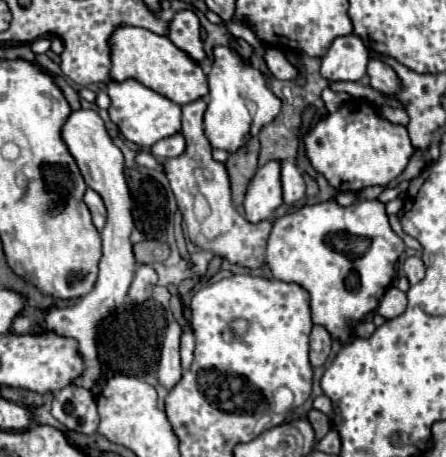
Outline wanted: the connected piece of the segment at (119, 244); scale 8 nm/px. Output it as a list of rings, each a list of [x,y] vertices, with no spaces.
[[[79,109],[71,111],[67,117],[63,129],[61,129],[63,141],[73,155],[85,183],[89,189],[97,191],[107,207],[107,225],[101,231],[103,237],[103,257],[99,263],[99,279],[89,295],[79,299],[75,305],[67,307],[55,307],[49,309],[45,315],[47,329],[63,335],[63,337],[73,337],[79,343],[79,351],[83,359],[91,359],[97,355],[95,347],[95,333],[97,333],[97,323],[109,315],[109,311],[117,309],[125,299],[129,285],[133,281],[133,271],[135,271],[135,257],[133,257],[133,245],[131,245],[131,231],[135,227],[133,215],[131,215],[131,197],[129,189],[125,183],[125,173],[123,173],[123,153],[119,147],[111,141],[107,135],[107,129],[103,125],[103,119],[97,115],[93,109]]]

